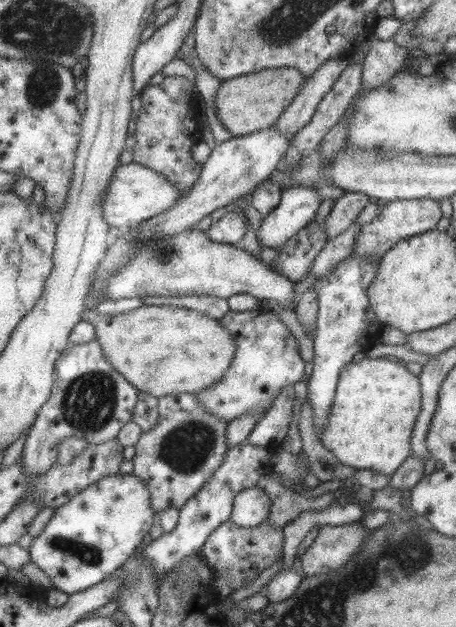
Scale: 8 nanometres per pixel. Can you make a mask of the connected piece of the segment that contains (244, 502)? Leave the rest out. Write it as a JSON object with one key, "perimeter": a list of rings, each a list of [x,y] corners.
{"perimeter":[[[253,486],[235,495],[229,519],[239,527],[255,527],[269,515],[271,501],[265,490]]]}

